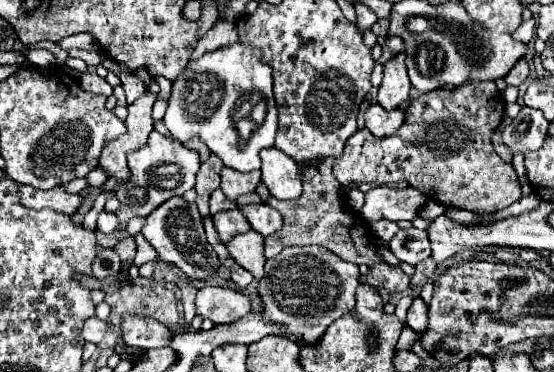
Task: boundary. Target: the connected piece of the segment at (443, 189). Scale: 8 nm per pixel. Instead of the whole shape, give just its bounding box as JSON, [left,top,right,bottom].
[333,83,521,211]

